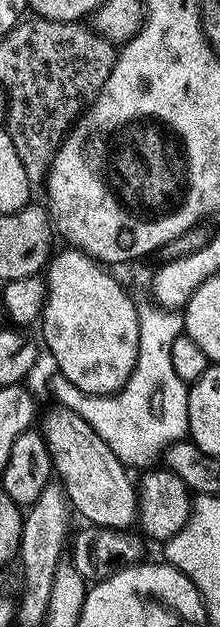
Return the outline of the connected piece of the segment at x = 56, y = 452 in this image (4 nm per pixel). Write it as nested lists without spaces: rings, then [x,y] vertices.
[[[61,413],[55,417],[46,427],[43,427],[45,439],[48,443],[49,453],[53,457],[54,472],[58,480],[63,484],[70,506],[74,512],[85,518],[90,525],[105,526],[108,529],[128,530],[128,525],[138,520],[137,491],[138,486],[129,478],[130,470],[118,459],[111,447],[108,447],[95,431],[92,431],[89,423],[84,423],[79,415],[74,413]]]

